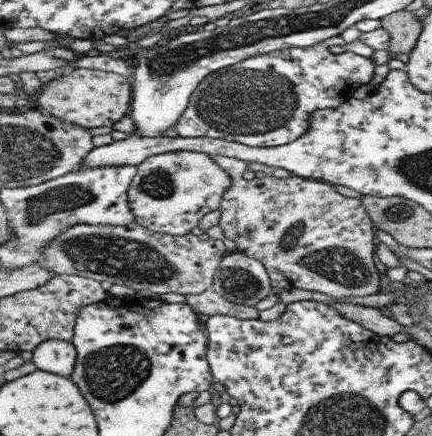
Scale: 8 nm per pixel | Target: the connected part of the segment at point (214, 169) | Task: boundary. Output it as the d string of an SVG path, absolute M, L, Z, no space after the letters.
M196 151L166 152L147 158L138 167L128 196L135 222L154 232L190 235L190 230L209 212L220 208L232 178L208 153Z

